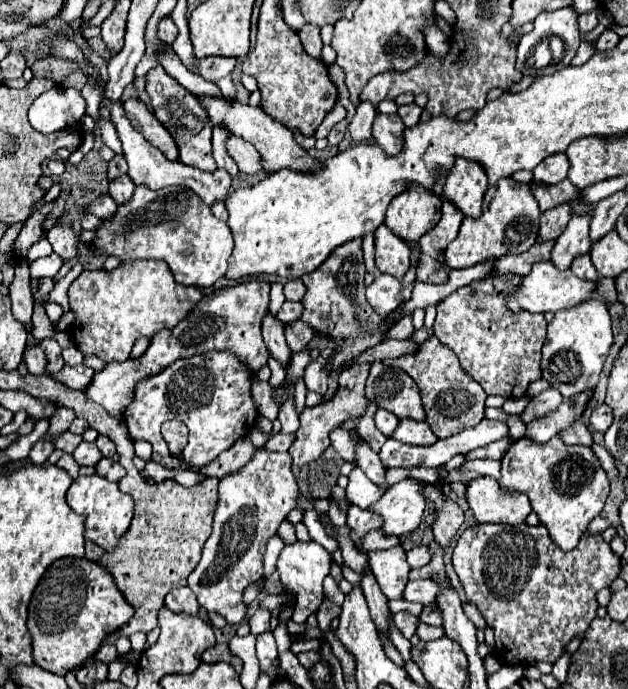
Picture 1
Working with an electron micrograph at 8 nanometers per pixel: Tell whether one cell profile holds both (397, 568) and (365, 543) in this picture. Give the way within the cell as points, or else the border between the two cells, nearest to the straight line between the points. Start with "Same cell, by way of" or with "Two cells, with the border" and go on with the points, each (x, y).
Two cells, with the border (367, 553), (370, 553), (371, 551), (387, 550), (390, 548), (395, 548), (396, 546), (401, 546)

